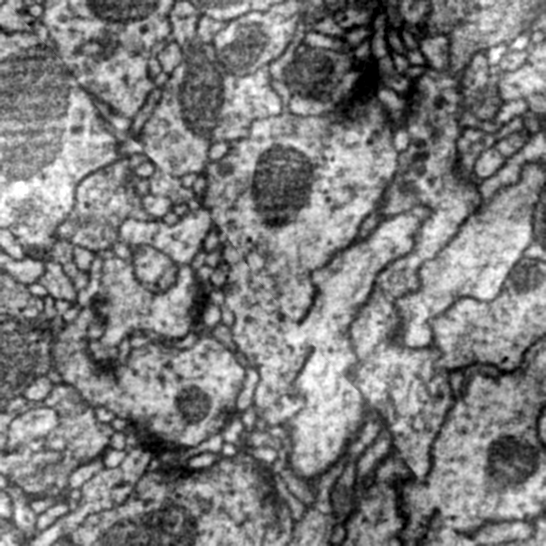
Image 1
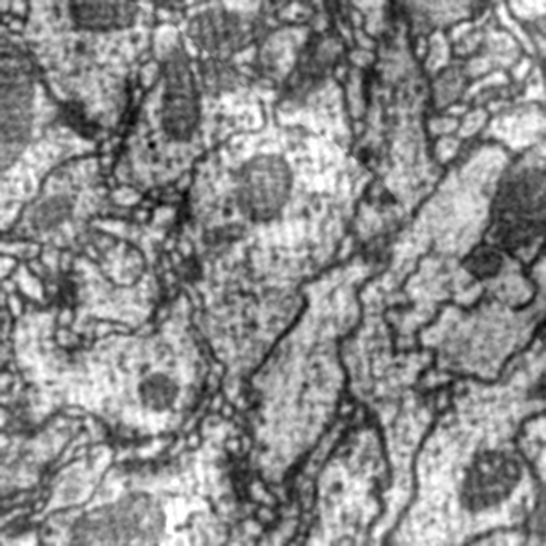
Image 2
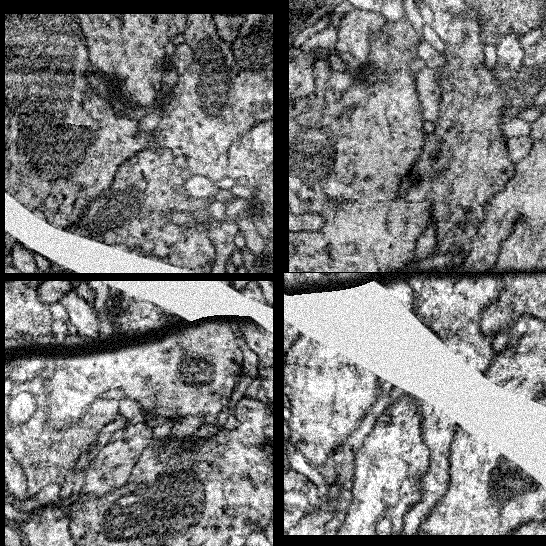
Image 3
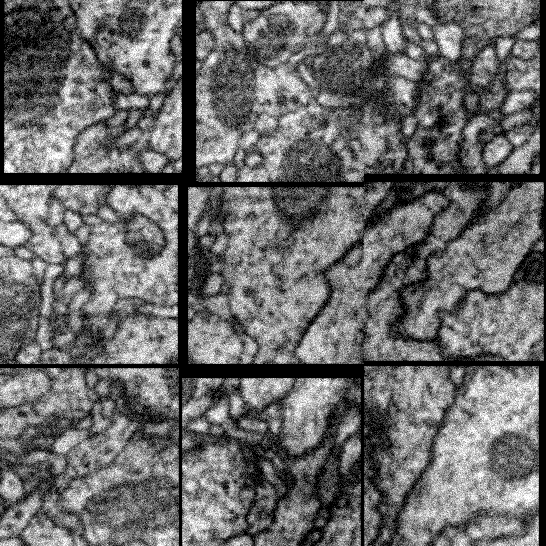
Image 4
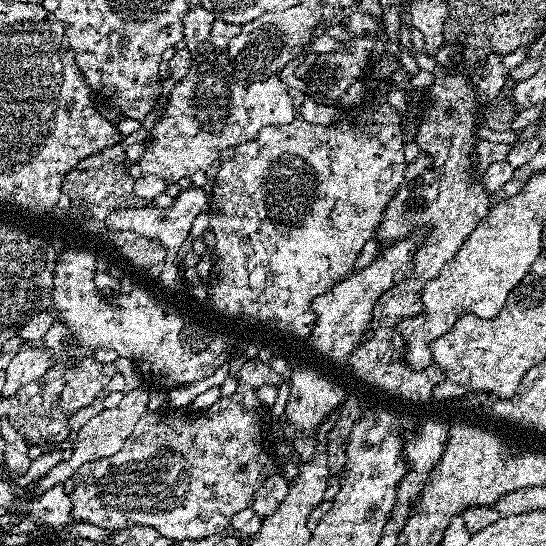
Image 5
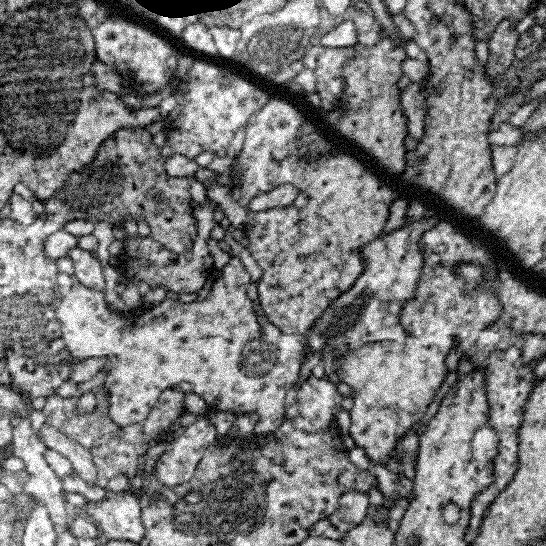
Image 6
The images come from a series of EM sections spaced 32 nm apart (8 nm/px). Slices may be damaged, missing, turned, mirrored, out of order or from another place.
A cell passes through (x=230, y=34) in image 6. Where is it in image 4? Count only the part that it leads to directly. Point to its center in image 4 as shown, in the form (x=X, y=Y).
(x=238, y=18)

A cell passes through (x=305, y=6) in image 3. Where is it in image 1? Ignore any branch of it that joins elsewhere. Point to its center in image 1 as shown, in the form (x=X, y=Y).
(x=255, y=40)

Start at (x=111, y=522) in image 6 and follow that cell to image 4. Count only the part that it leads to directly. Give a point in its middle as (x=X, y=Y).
(x=43, y=535)

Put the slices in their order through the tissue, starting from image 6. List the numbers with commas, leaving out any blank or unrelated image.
6, 3, 2, 5, 1, 4

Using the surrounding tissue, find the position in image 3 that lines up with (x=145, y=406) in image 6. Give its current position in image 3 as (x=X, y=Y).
(x=79, y=414)

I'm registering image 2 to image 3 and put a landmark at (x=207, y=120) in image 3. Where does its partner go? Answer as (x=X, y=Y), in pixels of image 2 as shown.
(x=173, y=136)

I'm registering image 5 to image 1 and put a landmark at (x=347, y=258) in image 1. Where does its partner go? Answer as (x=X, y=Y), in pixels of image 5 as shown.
(x=346, y=282)

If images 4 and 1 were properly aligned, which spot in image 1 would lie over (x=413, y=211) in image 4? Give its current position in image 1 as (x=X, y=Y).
(x=402, y=220)

